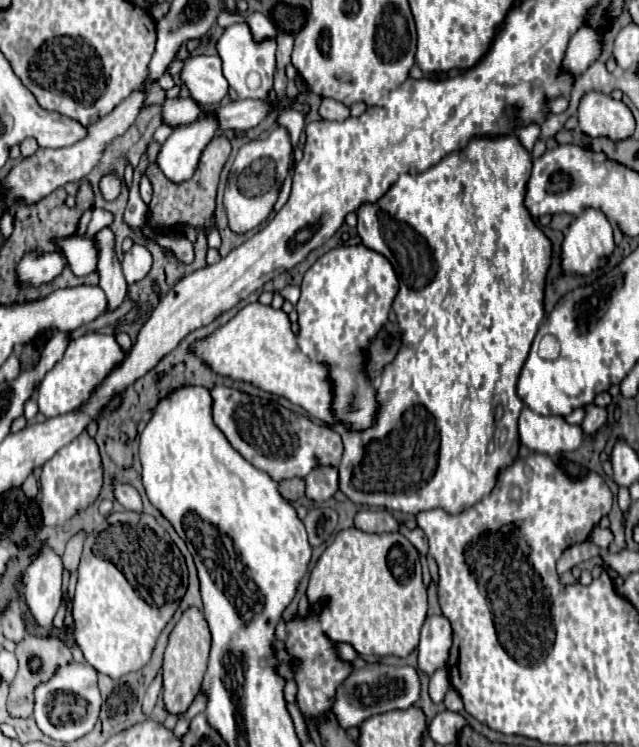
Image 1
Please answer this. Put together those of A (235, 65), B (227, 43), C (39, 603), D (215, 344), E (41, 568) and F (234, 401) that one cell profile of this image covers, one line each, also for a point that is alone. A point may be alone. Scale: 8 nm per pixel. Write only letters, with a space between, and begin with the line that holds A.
A B
C E
D
F

